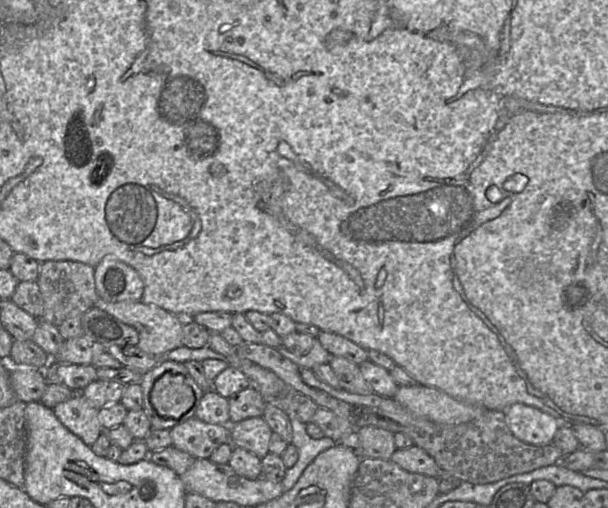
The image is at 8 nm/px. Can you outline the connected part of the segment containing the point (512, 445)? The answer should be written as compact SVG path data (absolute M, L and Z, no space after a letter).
M243 342L236 347L236 350L237 355L274 372L290 387L291 391L308 396L319 407L332 410L348 420L354 430L372 425L392 433L403 432L409 435L414 445L421 447L434 458L442 470L443 477L452 477L460 482L487 484L558 464L564 458L563 452L552 443L534 445L518 439L509 429L503 410L484 410L479 417L455 425L437 423L410 412L392 397L383 397L375 393L361 395L344 389L335 389L320 381L312 369L292 362L281 355L275 347L262 343Z

